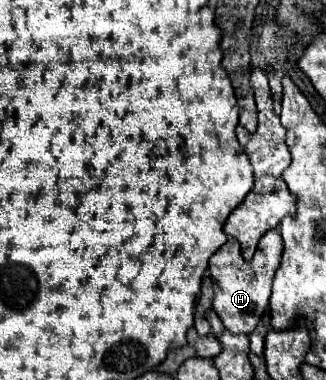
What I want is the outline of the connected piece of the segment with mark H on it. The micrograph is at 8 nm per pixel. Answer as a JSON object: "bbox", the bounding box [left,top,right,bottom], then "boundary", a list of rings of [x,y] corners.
{"bbox":[210,230,282,334],"boundary":[[[270,230],[260,238],[258,250],[250,262],[242,258],[240,244],[234,238],[228,238],[228,242],[210,258],[210,276],[214,282],[214,302],[212,308],[220,316],[222,324],[232,334],[250,334],[260,316],[264,314],[268,300],[270,300],[270,286],[276,268],[280,266],[282,258],[282,238],[276,230]]]}

